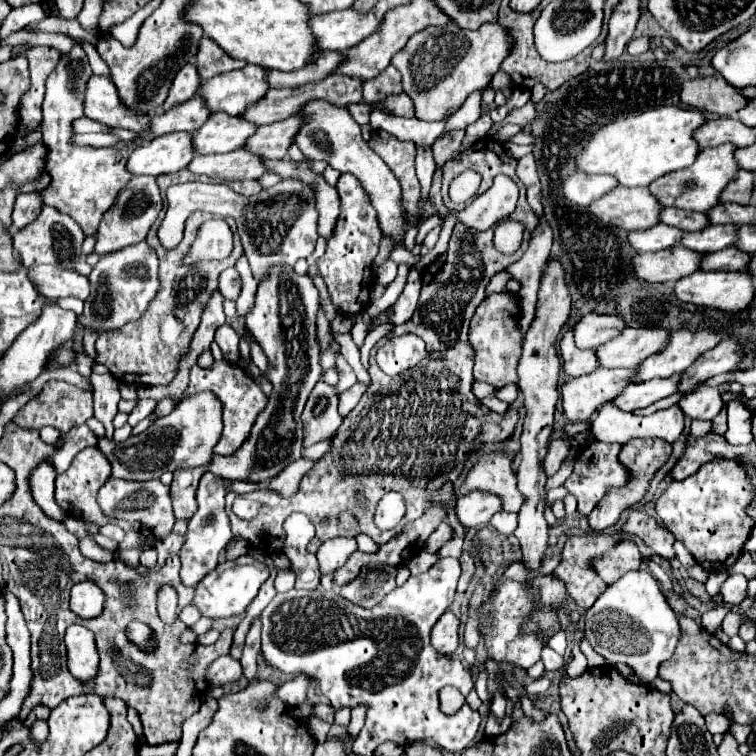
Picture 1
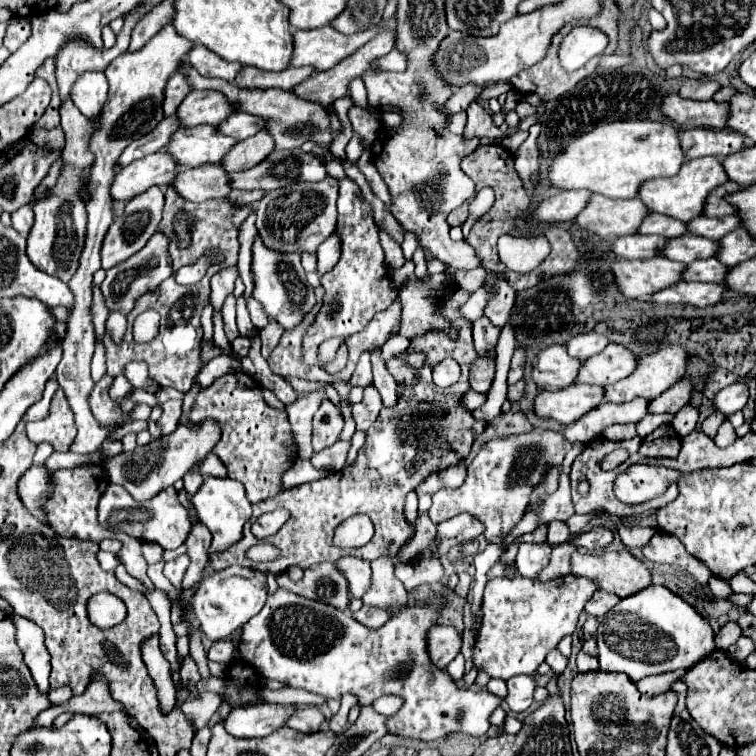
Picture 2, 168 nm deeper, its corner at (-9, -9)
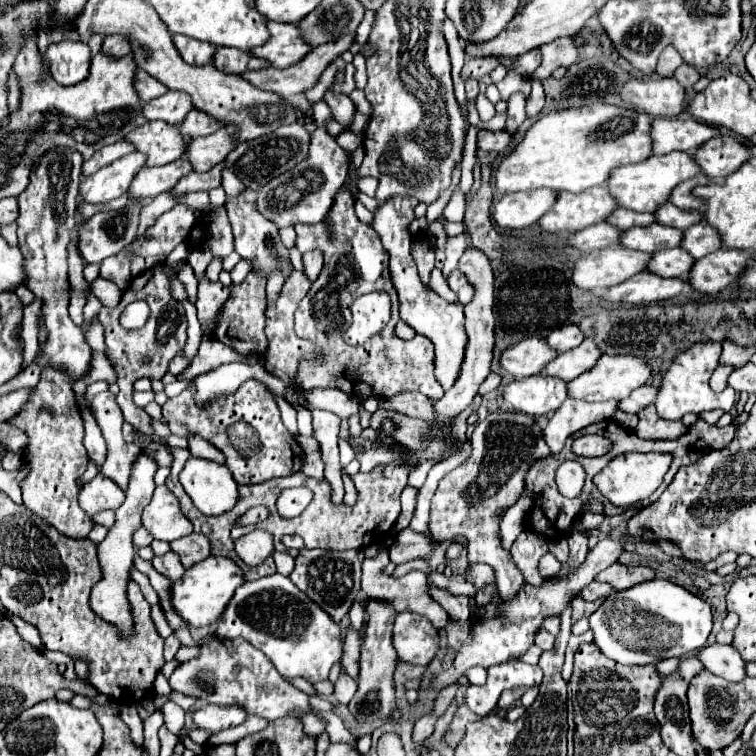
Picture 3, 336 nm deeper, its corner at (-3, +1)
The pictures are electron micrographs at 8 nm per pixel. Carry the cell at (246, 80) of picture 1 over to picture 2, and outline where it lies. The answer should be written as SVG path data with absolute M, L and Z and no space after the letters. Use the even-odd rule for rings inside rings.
M191 91L177 109L177 117L183 127L195 127L201 123L217 125L235 111L237 107L233 107L233 103L229 103L219 91Z

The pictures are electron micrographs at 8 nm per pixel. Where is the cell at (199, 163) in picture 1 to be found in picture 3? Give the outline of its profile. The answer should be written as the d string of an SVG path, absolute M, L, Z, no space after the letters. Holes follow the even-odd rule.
M185 159L171 161L161 167L143 167L133 177L127 195L129 197L157 197L159 193L169 191L181 177L191 173L191 165Z

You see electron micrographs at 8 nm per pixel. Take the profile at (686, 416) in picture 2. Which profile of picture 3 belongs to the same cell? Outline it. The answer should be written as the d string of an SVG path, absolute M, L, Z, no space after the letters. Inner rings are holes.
M699 341L699 343L693 343L689 349L685 349L683 353L679 353L675 357L671 367L661 377L659 393L657 393L657 399L655 399L655 407L657 407L659 417L663 417L667 421L679 421L685 413L701 413L701 411L709 411L709 409L723 409L723 411L733 409L733 405L737 401L735 389L727 387L725 391L715 393L709 387L711 373L719 365L717 363L719 355L721 355L721 343Z

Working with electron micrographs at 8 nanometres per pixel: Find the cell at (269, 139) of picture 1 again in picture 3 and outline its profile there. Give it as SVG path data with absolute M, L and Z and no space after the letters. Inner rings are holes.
M223 127L223 129L219 129L219 133L191 139L187 143L185 159L191 163L195 173L209 171L217 163L221 163L225 159L225 155L229 155L229 151L235 147L235 141L231 137L233 137L233 129Z

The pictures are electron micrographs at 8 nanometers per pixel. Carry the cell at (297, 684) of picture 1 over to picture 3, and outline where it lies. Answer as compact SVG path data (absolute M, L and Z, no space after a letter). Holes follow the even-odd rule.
M205 705L193 713L193 723L199 729L205 729L207 733L219 733L223 729L241 725L245 721L245 715L241 707L219 707L219 705Z

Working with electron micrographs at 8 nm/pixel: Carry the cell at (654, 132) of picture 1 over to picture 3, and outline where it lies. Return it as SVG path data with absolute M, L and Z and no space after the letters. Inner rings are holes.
M607 103L581 105L561 111L551 111L549 115L537 119L523 141L513 147L513 151L503 157L495 169L495 187L499 193L517 193L517 191L533 191L533 189L553 189L553 191L569 191L581 193L595 185L605 185L609 179L609 171L619 165L629 165L637 161L645 161L651 157L651 117L647 113L637 113L635 109L625 109Z

